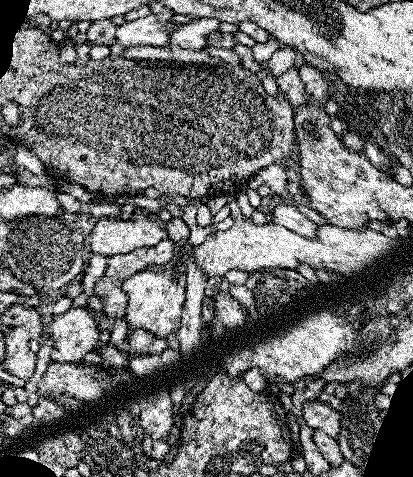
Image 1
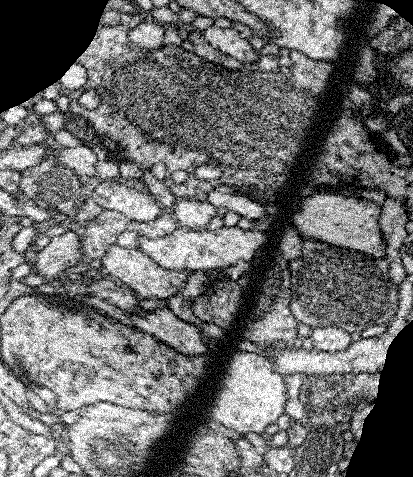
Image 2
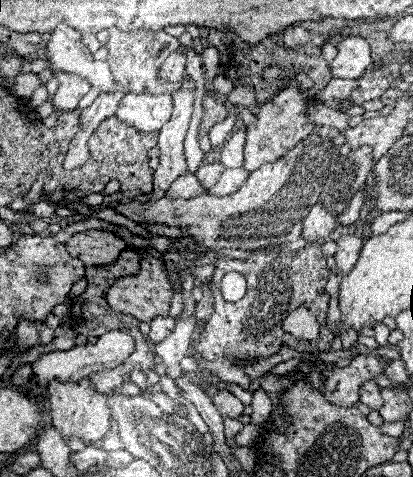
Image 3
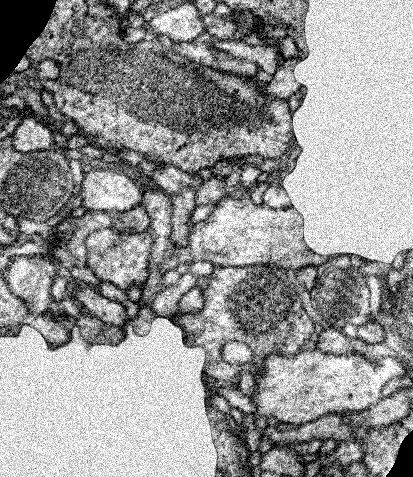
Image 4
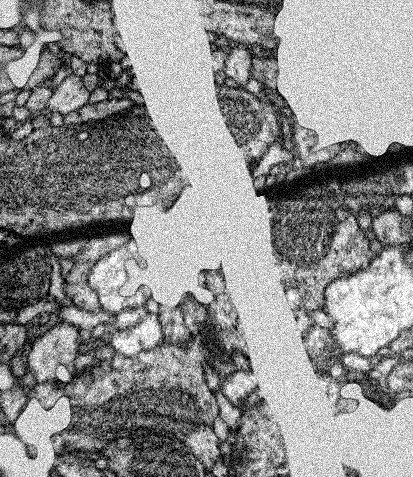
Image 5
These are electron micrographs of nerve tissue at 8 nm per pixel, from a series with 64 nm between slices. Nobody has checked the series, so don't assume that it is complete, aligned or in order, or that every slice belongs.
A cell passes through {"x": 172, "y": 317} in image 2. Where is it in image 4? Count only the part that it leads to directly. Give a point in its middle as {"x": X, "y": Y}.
{"x": 112, "y": 313}

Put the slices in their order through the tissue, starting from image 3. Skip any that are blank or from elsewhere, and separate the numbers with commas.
3, 4, 5, 1, 2

